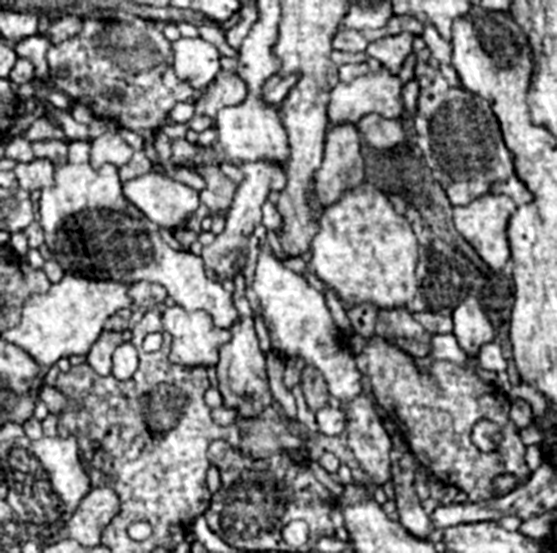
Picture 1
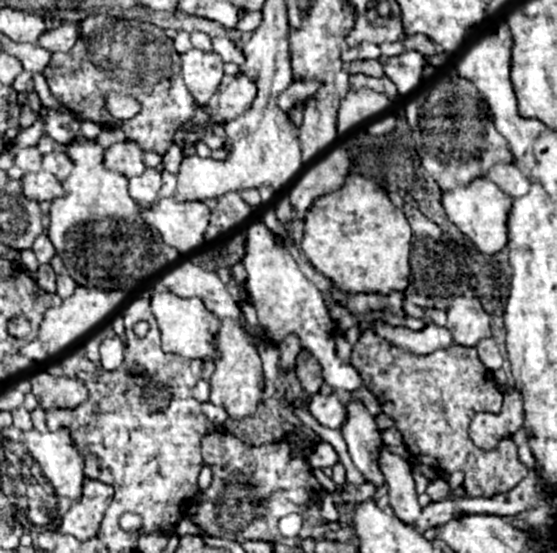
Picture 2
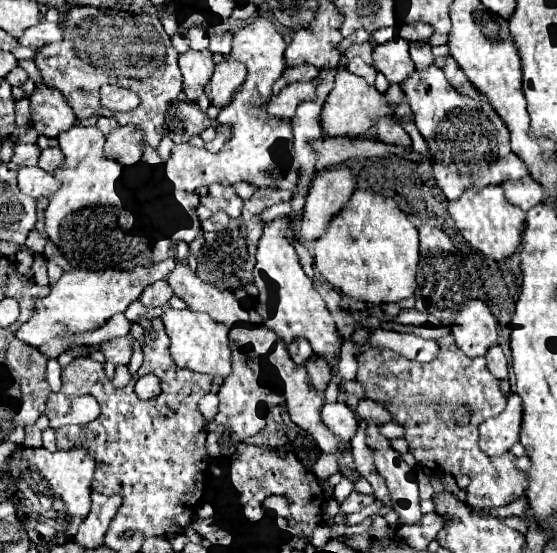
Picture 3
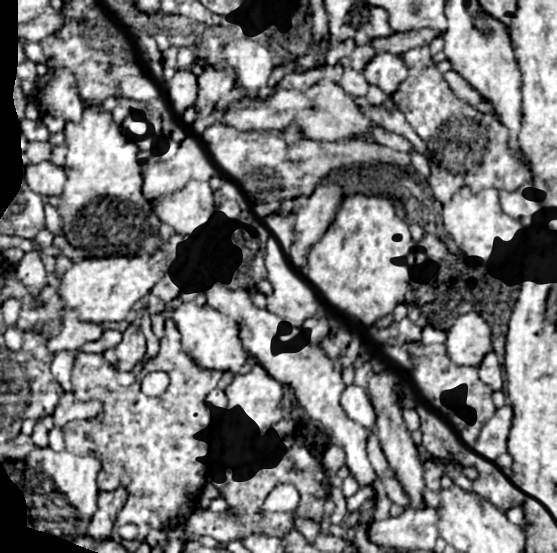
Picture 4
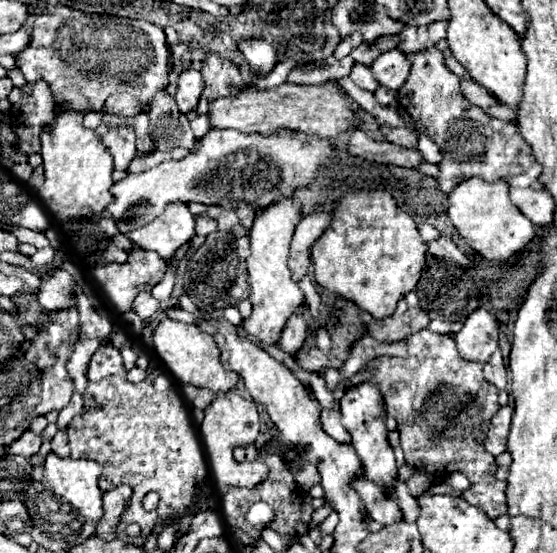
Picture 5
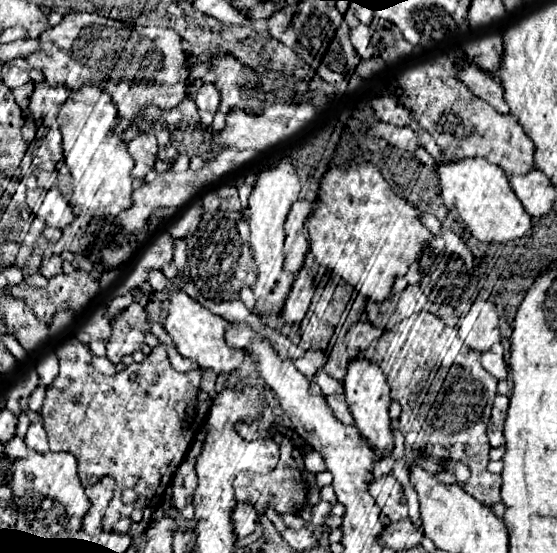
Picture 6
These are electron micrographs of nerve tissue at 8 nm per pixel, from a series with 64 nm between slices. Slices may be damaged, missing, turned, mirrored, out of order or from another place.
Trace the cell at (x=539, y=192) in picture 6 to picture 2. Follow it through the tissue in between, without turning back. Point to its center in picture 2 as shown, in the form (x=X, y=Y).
(x=508, y=179)

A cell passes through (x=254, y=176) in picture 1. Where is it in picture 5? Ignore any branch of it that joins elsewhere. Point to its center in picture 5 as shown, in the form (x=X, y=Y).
(x=218, y=281)

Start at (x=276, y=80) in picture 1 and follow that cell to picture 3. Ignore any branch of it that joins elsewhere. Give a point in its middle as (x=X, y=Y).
(x=306, y=72)

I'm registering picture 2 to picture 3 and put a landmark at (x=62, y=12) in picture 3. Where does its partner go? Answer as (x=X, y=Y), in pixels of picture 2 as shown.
(x=67, y=19)

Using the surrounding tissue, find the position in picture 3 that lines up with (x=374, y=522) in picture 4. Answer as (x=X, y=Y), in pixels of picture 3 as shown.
(x=365, y=530)

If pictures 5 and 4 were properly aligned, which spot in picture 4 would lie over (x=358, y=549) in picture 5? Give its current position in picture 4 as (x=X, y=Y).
(x=378, y=534)

